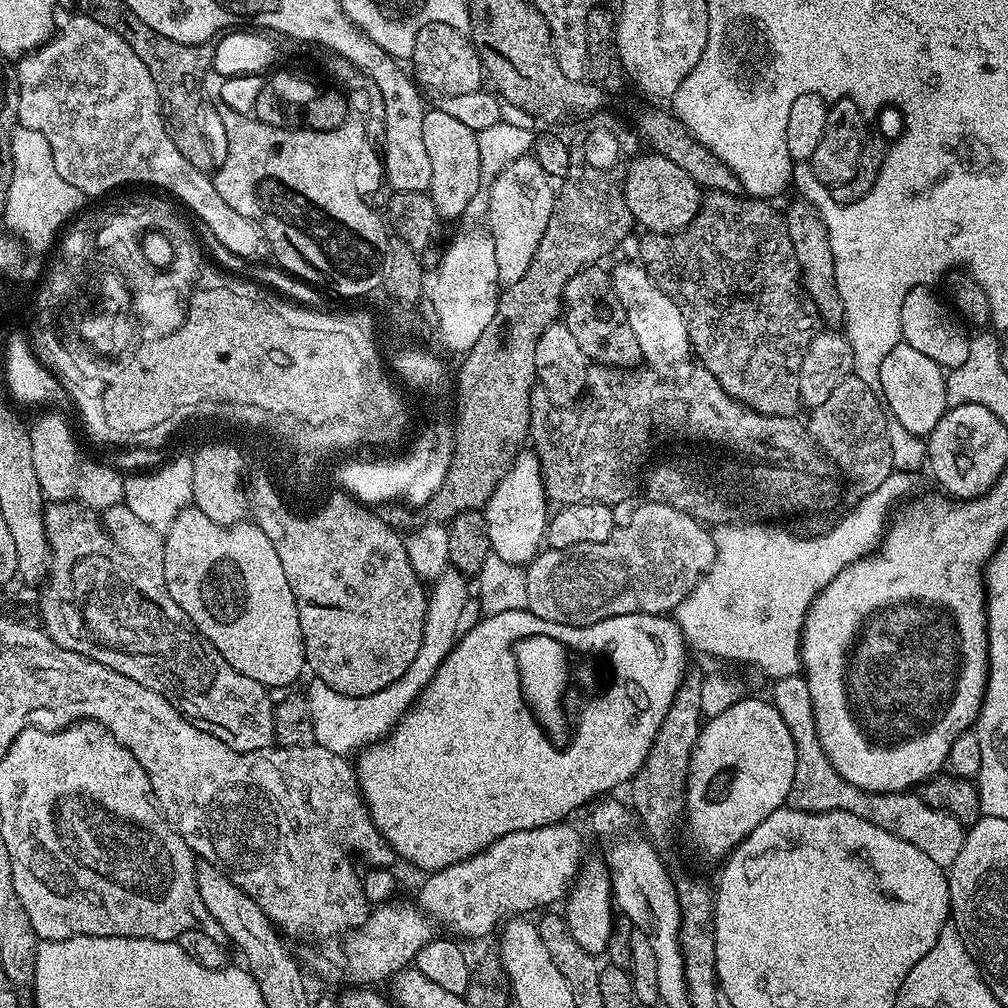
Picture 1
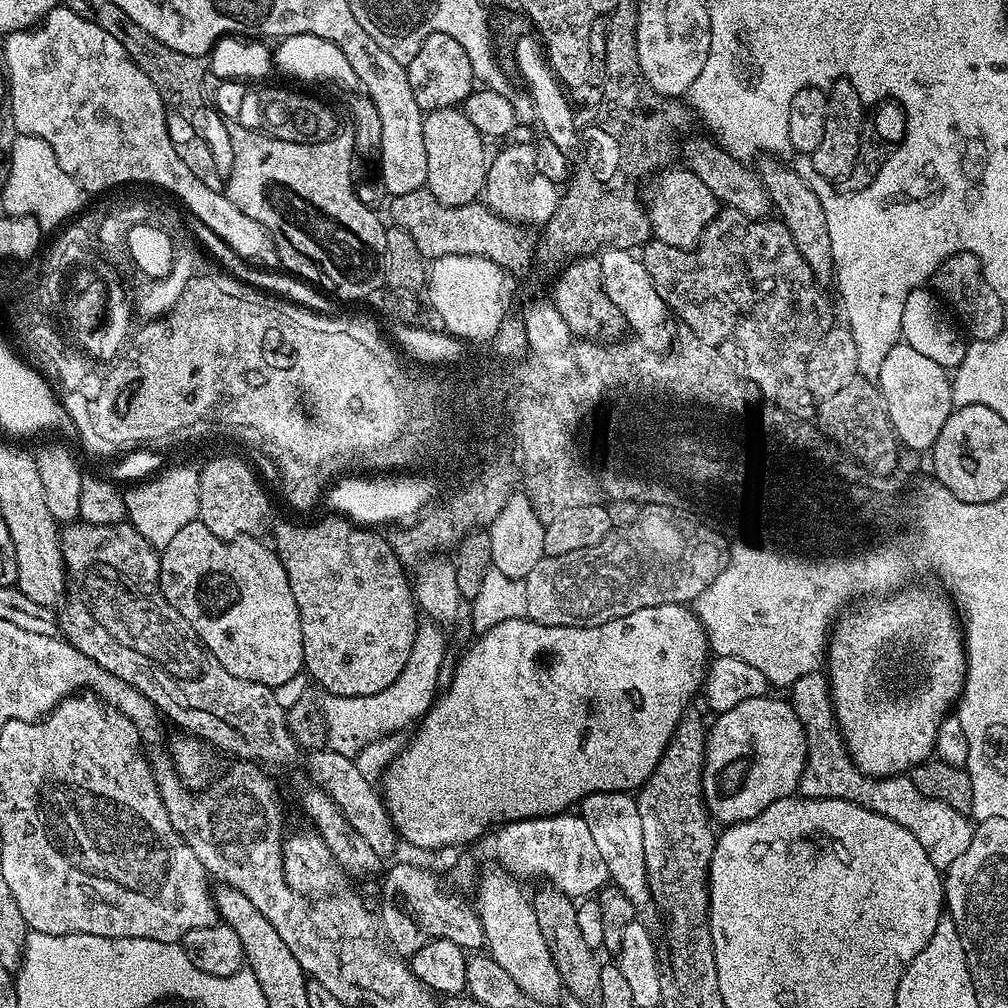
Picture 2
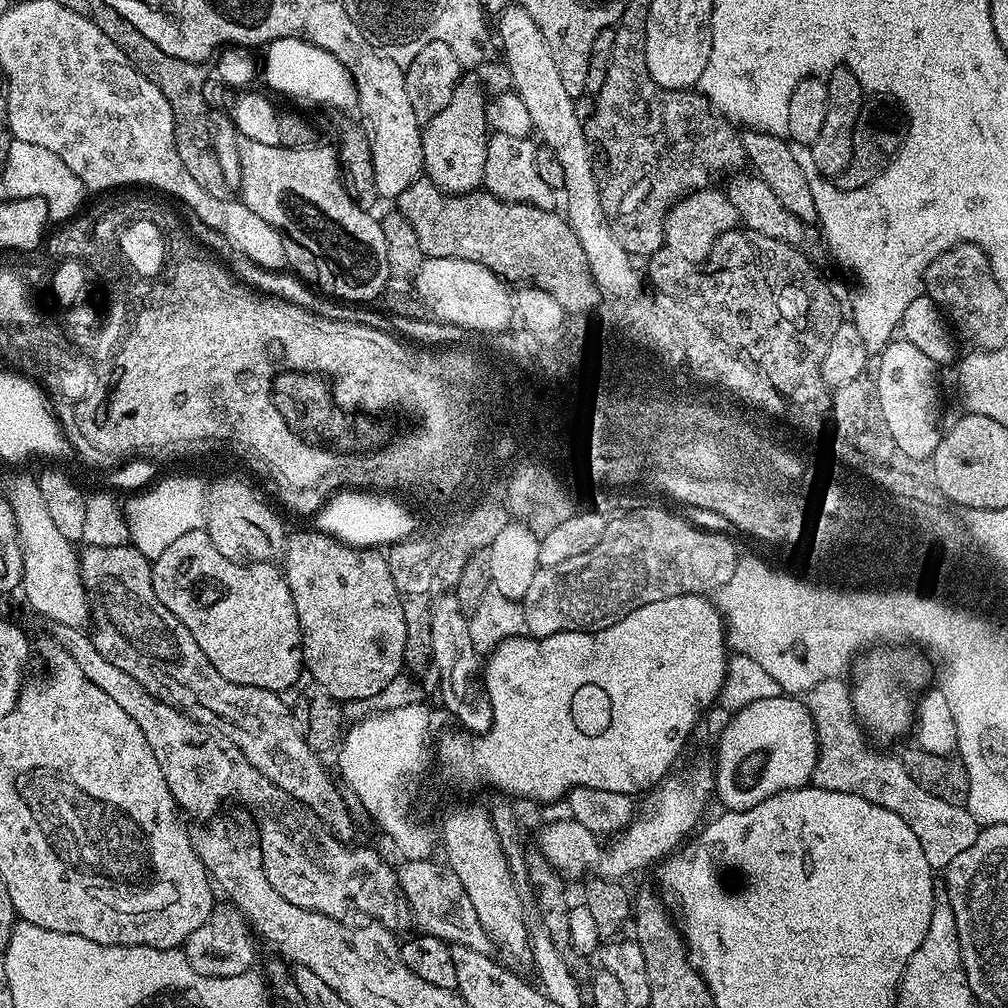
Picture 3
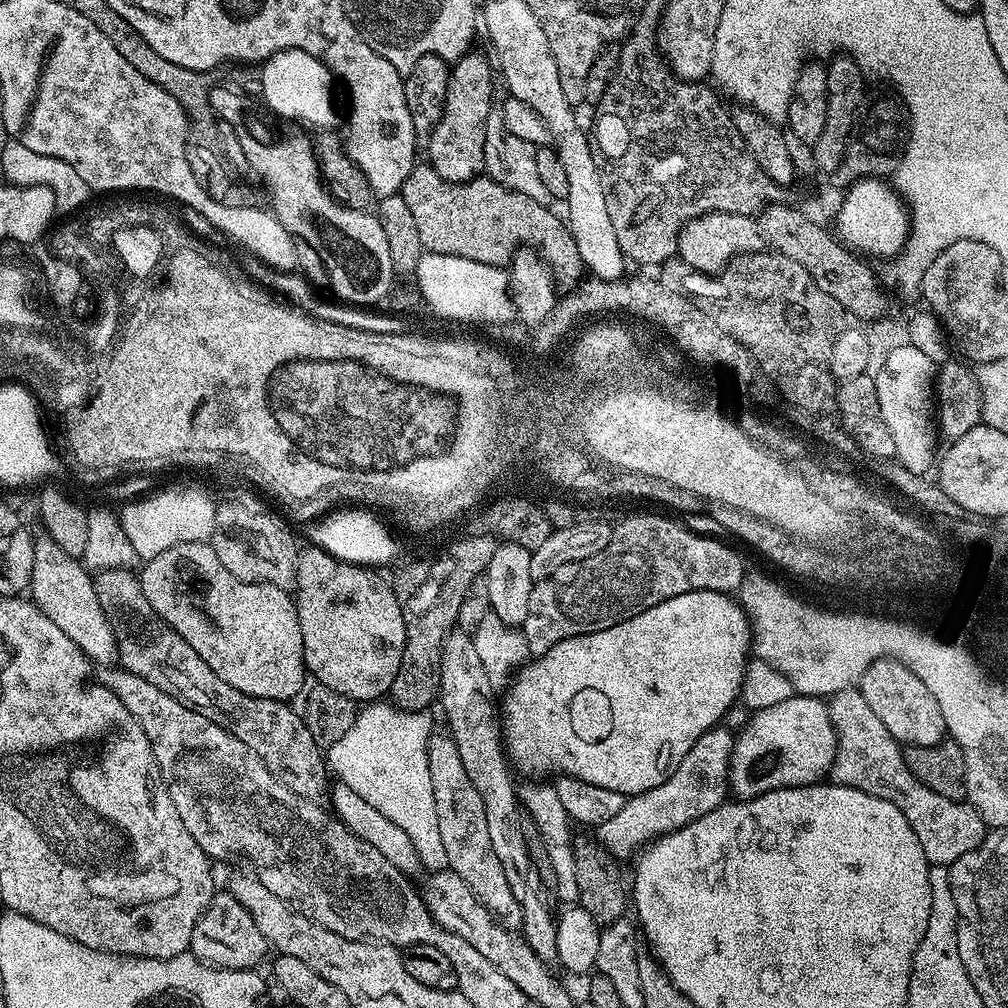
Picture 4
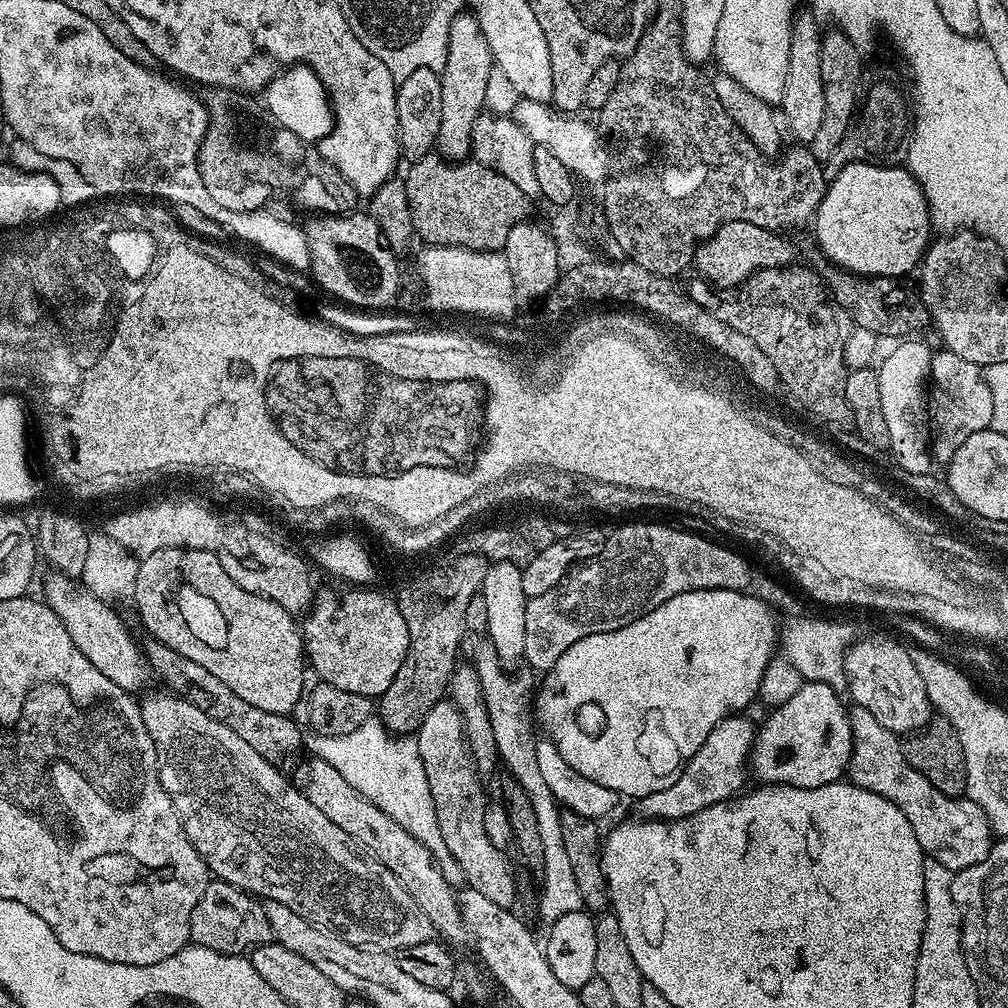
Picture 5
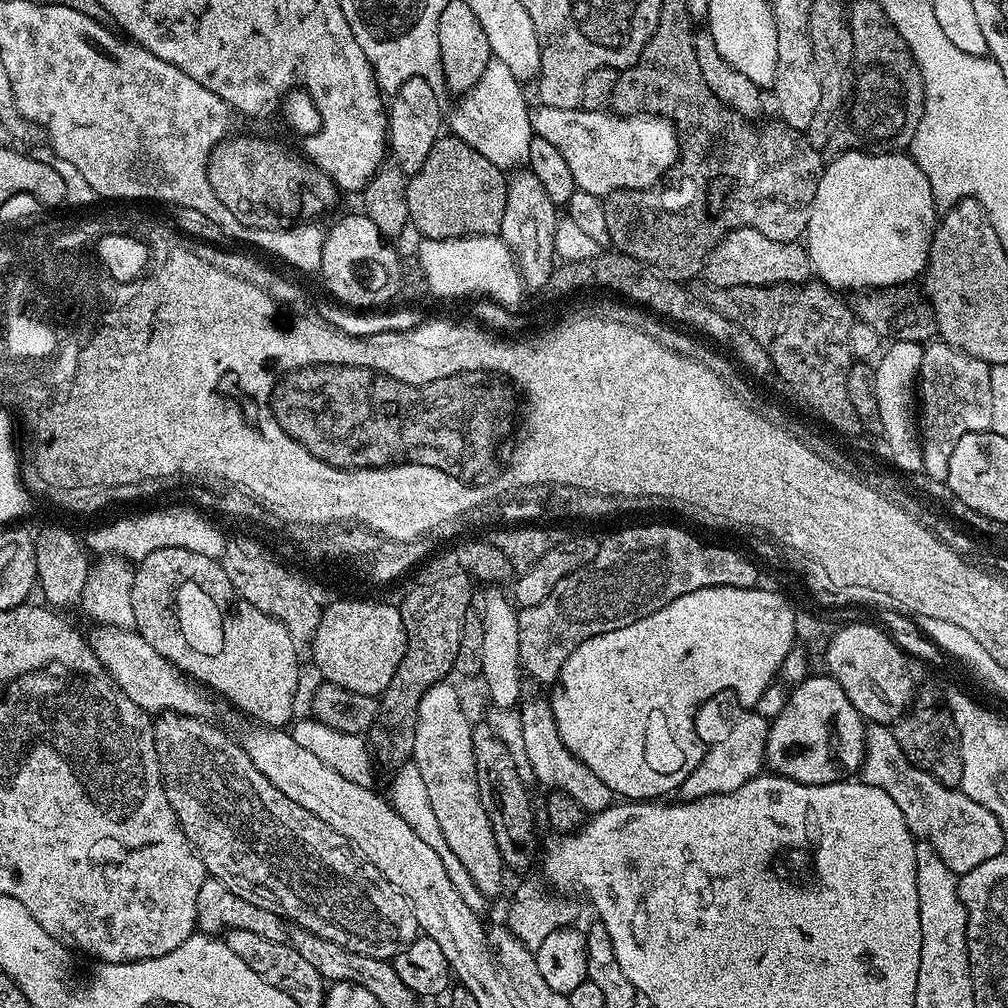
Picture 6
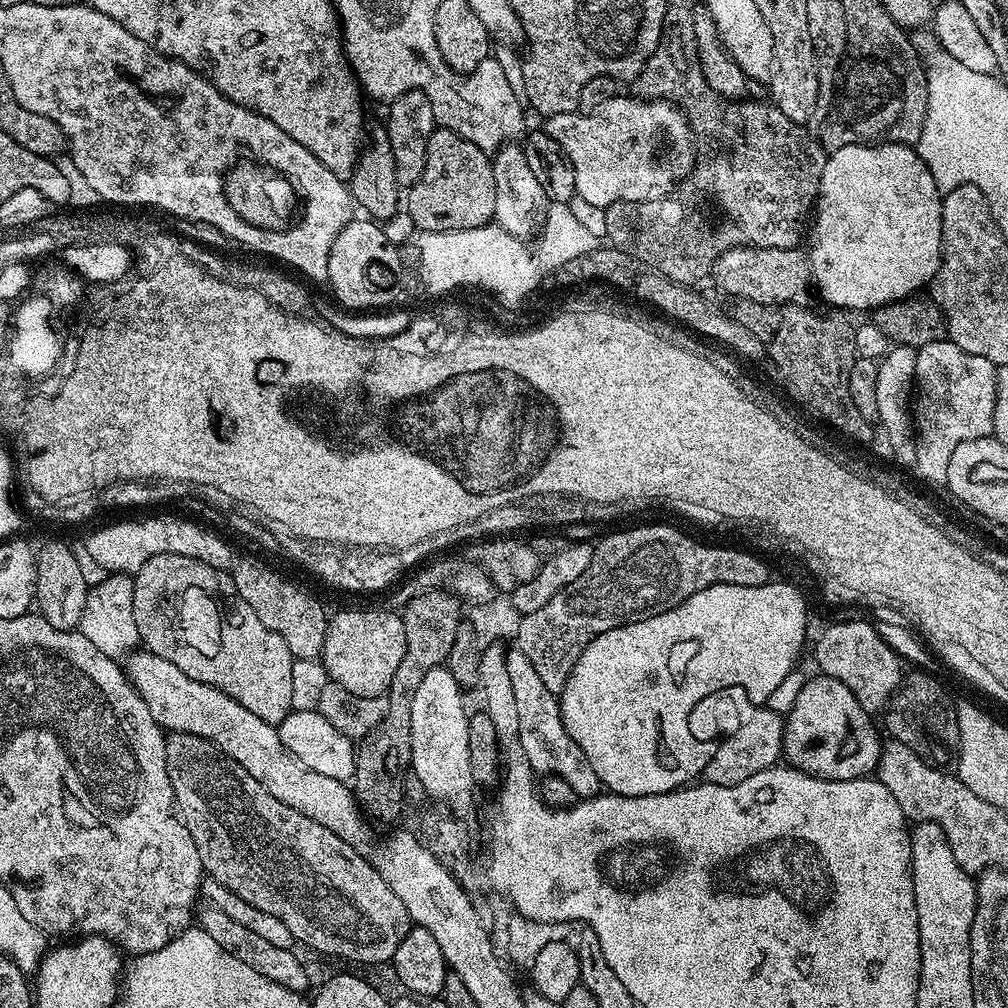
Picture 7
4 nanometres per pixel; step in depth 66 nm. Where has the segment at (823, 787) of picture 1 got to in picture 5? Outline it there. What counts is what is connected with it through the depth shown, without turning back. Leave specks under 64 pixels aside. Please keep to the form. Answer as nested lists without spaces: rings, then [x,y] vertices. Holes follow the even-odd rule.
[[[853,707],[852,721],[852,760],[848,764],[847,779],[862,790],[870,790],[898,806],[910,822],[910,830],[918,838],[928,860],[937,860],[953,874],[963,868],[982,862],[992,849],[994,833],[986,814],[973,800],[959,796],[947,796],[942,790],[934,790],[910,762],[906,762],[901,737],[891,732],[870,714],[870,710]]]

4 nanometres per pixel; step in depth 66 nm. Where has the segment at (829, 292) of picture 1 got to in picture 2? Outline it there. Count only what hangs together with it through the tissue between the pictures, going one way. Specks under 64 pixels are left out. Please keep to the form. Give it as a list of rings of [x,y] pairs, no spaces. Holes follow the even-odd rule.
[[[764,158],[759,161],[758,175],[764,183],[768,197],[772,199],[779,219],[790,230],[794,238],[794,246],[798,246],[798,254],[806,258],[806,266],[810,266],[812,276],[817,284],[824,286],[833,279],[832,251],[830,250],[830,230],[828,229],[828,215],[824,209],[825,201],[795,172],[784,165],[780,158]]]

